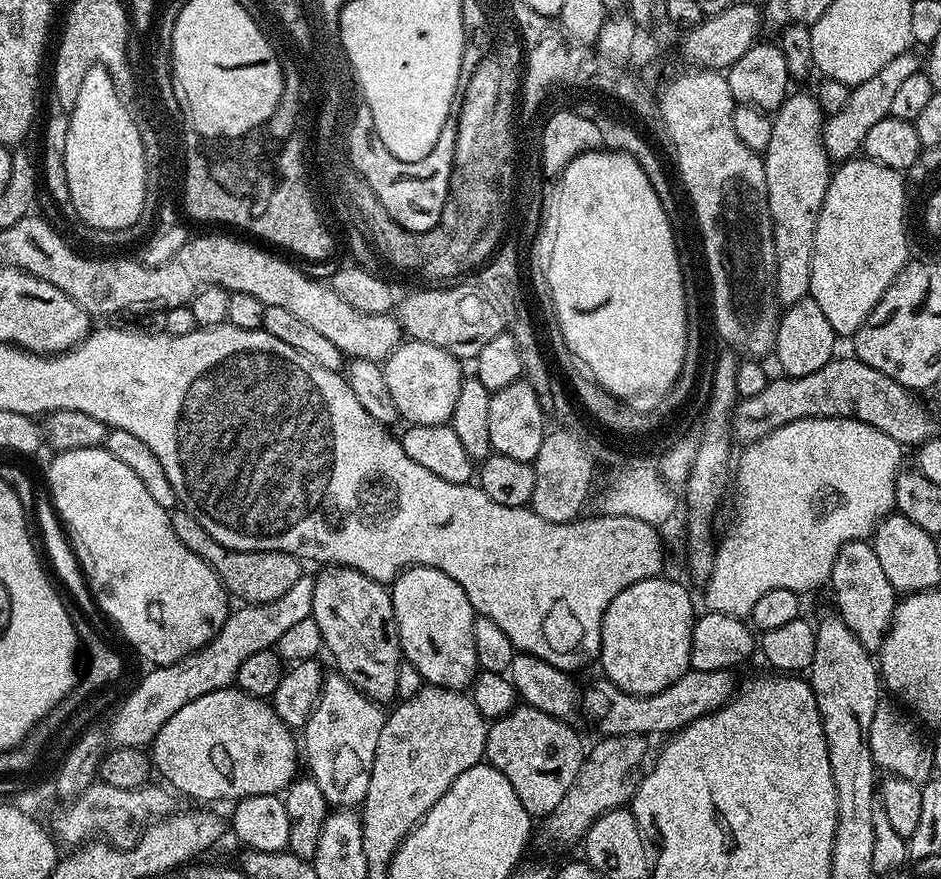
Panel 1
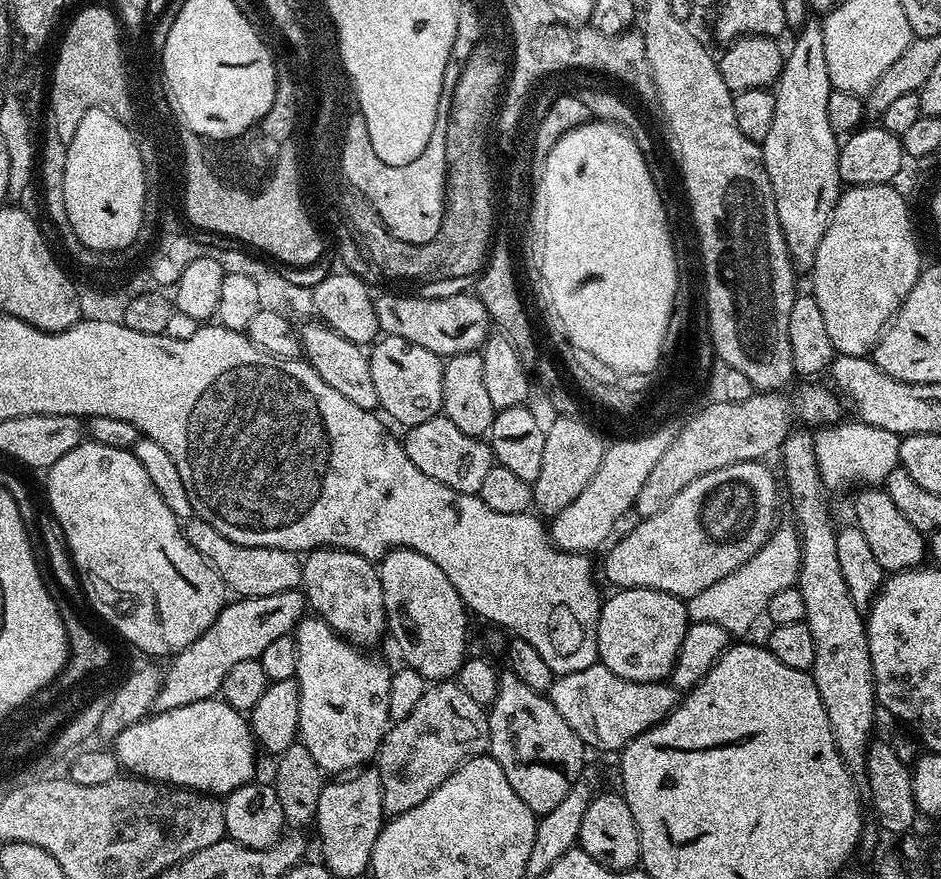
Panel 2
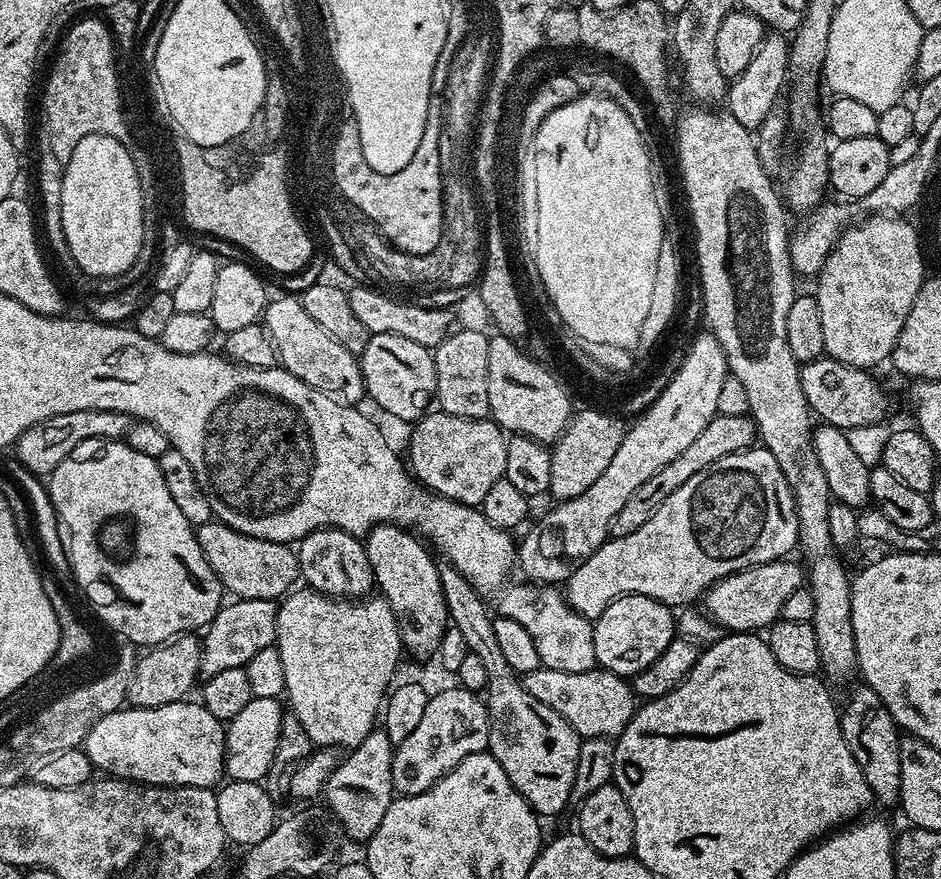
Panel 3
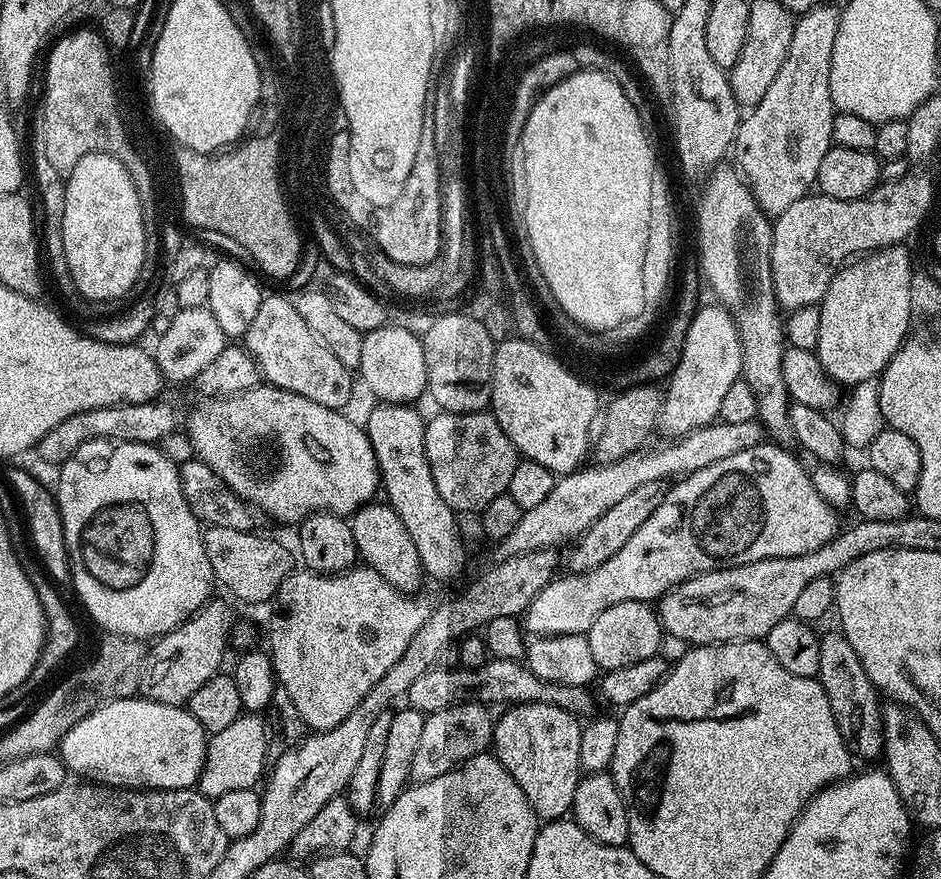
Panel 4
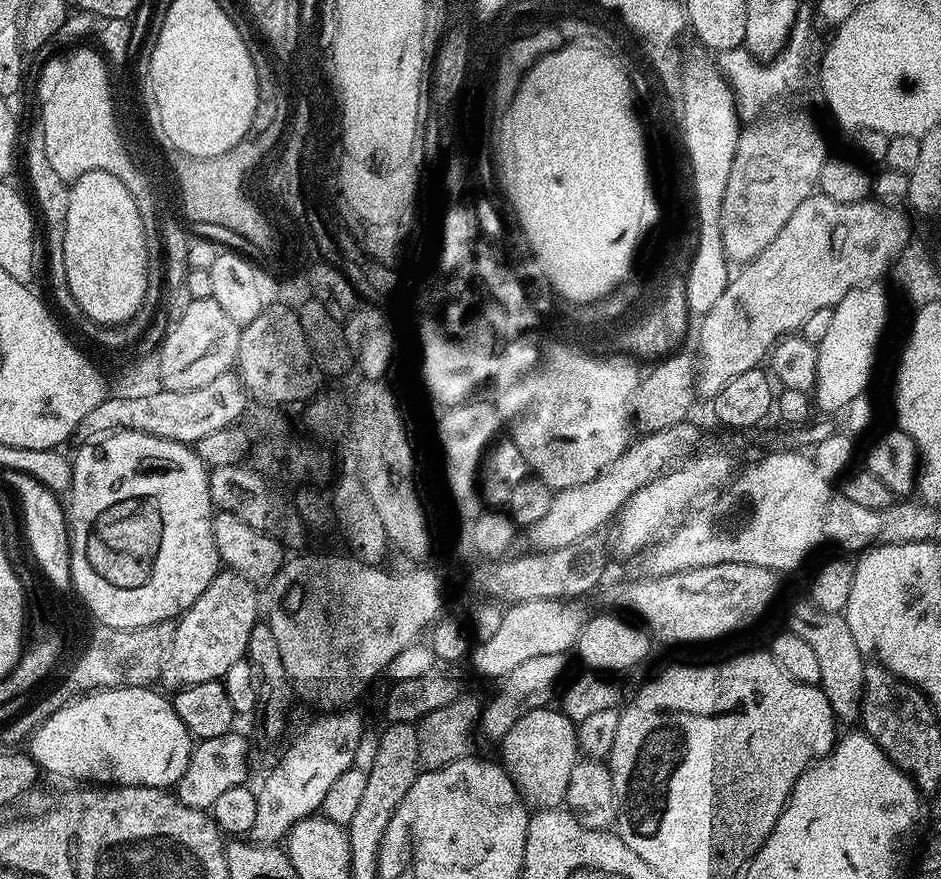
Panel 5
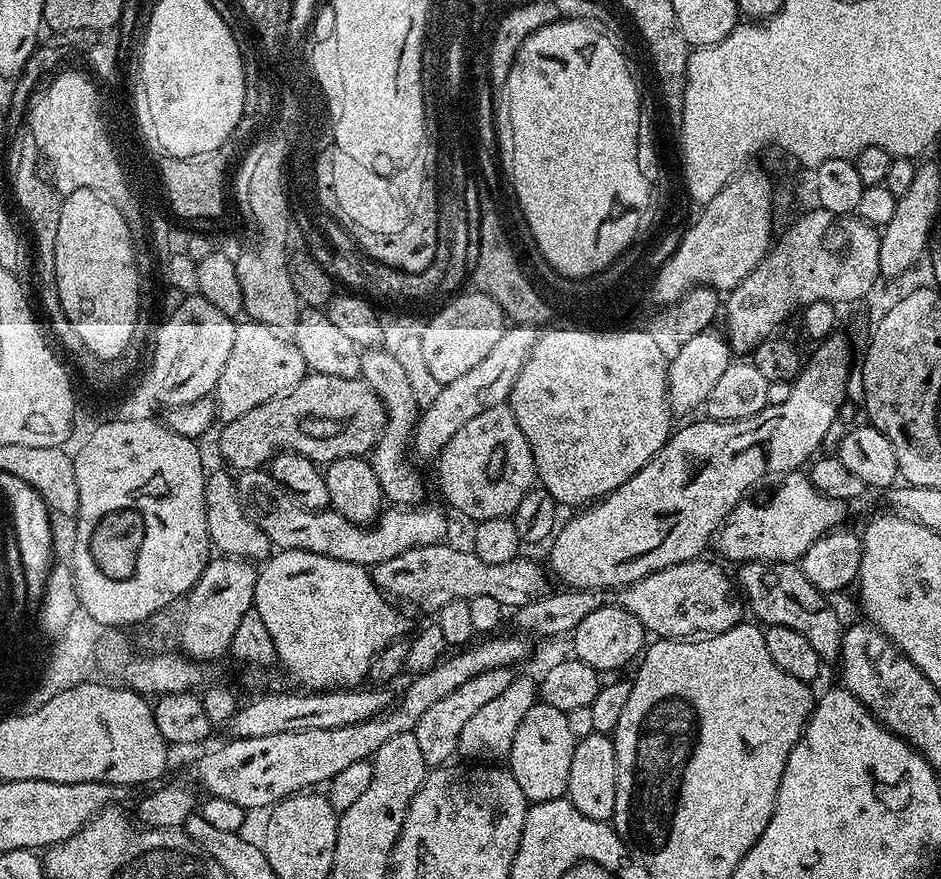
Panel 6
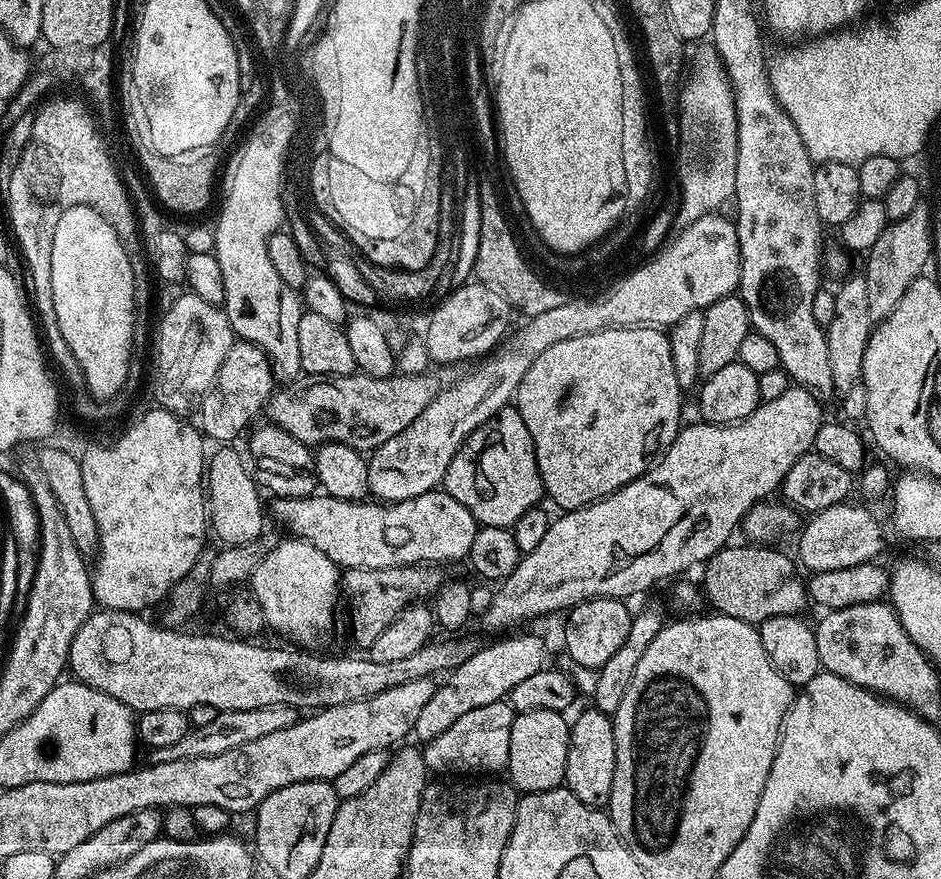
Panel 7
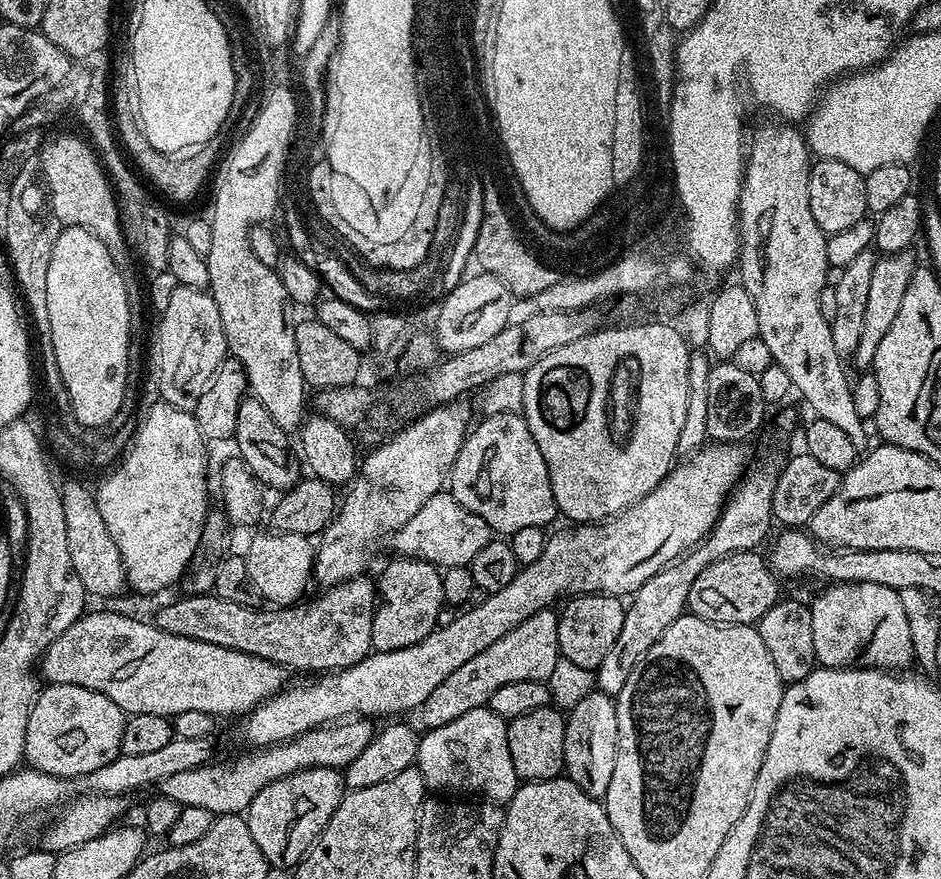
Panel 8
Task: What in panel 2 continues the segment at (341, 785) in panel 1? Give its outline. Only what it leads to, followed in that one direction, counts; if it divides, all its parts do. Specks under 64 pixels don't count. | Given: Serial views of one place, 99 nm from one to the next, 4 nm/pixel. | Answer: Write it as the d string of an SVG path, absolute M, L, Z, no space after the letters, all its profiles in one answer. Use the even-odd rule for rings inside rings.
M319 618L301 620L294 629L294 639L294 679L300 687L299 743L310 750L321 772L351 774L365 767L379 753L380 743L388 732L393 669L367 656L367 651L349 643Z

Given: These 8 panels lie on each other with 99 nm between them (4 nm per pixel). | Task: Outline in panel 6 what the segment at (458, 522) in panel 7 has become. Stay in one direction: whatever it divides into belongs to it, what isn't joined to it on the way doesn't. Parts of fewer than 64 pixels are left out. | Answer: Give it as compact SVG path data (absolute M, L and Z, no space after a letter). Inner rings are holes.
M244 470L235 477L235 481L236 491L244 501L248 516L268 535L276 550L306 550L310 554L338 558L338 562L374 566L394 558L394 554L402 554L402 550L439 544L447 537L444 535L448 532L449 513L443 507L388 506L381 511L375 524L365 526L350 522L331 510L306 510L279 480L273 478L271 471Z

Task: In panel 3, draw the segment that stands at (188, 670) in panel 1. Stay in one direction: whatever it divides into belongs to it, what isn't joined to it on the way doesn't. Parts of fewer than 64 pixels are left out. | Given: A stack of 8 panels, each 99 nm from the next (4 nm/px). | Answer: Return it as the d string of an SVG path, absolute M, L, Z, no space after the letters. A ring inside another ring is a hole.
M236 598L231 602L221 607L220 613L213 618L203 633L201 677L213 676L221 670L242 668L250 662L250 658L254 658L254 654L258 654L258 650L266 650L275 645L277 601Z

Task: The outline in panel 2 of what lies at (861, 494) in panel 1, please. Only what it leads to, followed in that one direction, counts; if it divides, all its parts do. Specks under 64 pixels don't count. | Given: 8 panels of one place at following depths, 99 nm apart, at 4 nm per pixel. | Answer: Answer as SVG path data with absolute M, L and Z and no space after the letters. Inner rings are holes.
M841 422L824 426L815 433L816 465L820 471L820 479L828 486L832 484L883 485L890 470L897 468L900 463L901 437L895 436L890 430L882 430L878 426L851 423ZM777 527L776 531L754 558L738 570L726 574L724 578L718 578L714 586L706 586L698 594L687 597L688 618L693 624L698 622L716 622L728 631L729 637L744 638L752 628L752 623L759 616L765 615L768 600L778 590L786 590L797 583L800 575L800 538L795 527Z

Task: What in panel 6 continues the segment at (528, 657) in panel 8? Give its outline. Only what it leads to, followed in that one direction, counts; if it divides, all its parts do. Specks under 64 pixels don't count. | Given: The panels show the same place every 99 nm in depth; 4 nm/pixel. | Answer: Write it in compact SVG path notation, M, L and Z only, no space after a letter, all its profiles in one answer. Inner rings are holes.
M512 668L486 670L486 674L478 674L474 678L470 678L470 682L462 682L462 686L458 686L458 690L446 694L446 698L442 698L439 702L434 702L434 706L430 706L430 710L426 710L426 714L422 714L422 718L418 718L414 729L418 738L418 746L422 749L425 765L447 765L453 759L451 756L457 755L458 734L462 734L466 722L470 722L470 717L480 707L486 706L486 702L498 698L498 694L502 694L502 690L506 690L506 686L510 686L513 678Z

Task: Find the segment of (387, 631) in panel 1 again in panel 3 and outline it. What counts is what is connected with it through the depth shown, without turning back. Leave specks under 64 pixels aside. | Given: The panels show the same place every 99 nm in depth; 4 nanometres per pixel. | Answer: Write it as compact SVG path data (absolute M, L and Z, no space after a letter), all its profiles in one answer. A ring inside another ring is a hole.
M320 528L303 537L296 548L303 583L333 599L361 599L373 591L375 580L363 541L337 528Z

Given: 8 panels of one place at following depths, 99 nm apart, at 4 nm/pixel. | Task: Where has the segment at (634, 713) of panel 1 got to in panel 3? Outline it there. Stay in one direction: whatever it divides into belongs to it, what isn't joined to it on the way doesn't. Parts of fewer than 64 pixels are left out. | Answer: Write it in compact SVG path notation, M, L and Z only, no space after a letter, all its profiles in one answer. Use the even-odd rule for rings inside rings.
M541 666L524 674L522 683L531 696L538 698L538 702L550 706L554 714L562 714L562 718L566 718L566 722L581 738L619 736L620 731L631 722L638 707L638 697L633 692L631 683L625 677L599 666L585 672L567 672Z

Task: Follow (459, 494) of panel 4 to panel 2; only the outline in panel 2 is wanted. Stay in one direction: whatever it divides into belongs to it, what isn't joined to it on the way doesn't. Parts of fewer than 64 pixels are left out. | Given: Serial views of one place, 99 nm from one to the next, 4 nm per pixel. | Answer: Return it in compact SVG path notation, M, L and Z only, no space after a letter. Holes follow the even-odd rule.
M442 414L413 424L405 432L408 433L402 436L402 443L406 454L422 474L434 478L434 482L442 482L442 486L450 486L450 490L471 496L479 494L486 474L494 467L492 446L487 439L462 434L462 430Z

